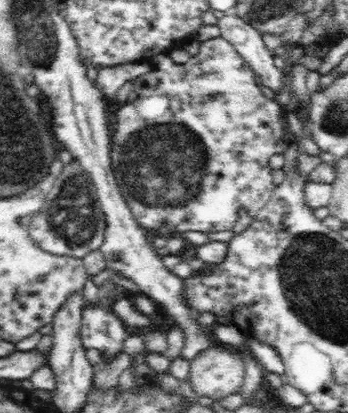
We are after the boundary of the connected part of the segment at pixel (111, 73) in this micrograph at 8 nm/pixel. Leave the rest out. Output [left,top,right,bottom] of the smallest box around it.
[95,60,150,101]

